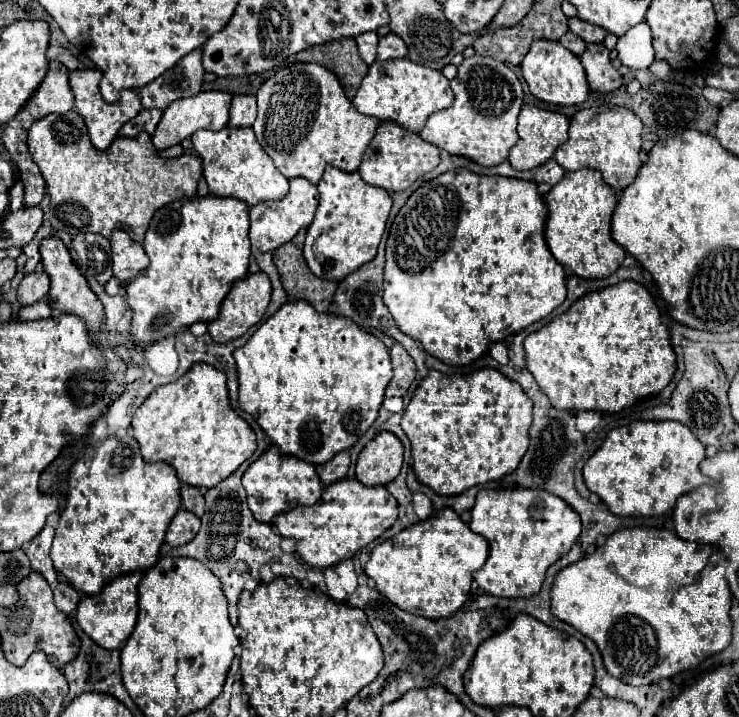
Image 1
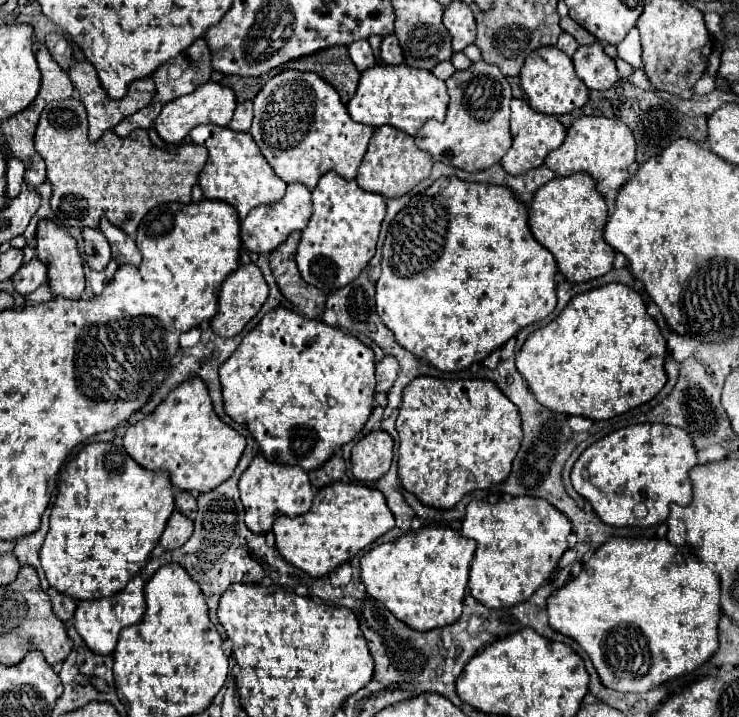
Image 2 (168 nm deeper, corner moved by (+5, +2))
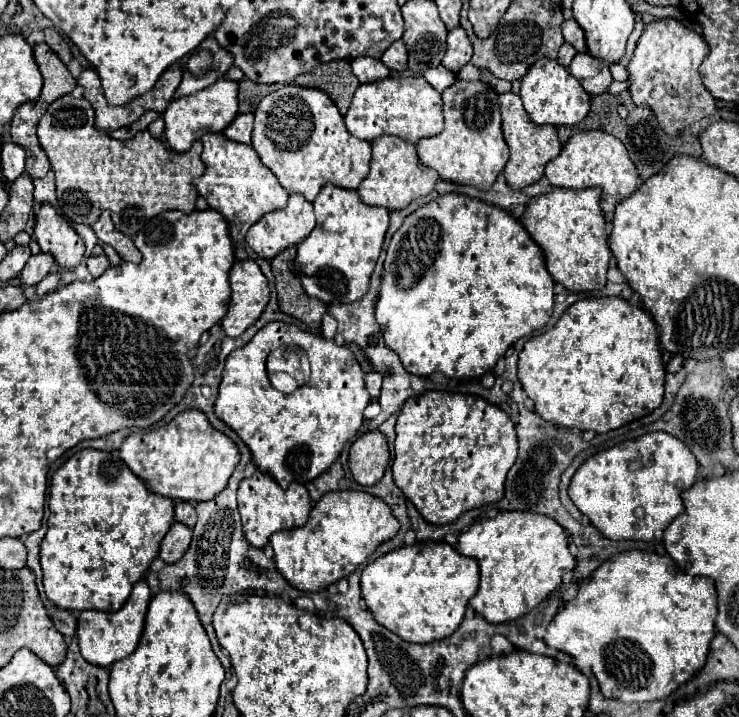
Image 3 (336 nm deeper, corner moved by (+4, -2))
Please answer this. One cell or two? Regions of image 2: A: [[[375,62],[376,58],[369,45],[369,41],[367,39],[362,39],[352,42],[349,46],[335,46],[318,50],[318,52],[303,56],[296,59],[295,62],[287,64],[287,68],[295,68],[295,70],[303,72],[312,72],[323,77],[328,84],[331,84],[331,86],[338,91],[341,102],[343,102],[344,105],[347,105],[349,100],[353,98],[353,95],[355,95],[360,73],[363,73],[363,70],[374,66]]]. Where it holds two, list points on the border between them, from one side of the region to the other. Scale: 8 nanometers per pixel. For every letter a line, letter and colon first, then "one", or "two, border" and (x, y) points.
A: two, border (348, 46), (347, 51), (350, 60), (359, 73)

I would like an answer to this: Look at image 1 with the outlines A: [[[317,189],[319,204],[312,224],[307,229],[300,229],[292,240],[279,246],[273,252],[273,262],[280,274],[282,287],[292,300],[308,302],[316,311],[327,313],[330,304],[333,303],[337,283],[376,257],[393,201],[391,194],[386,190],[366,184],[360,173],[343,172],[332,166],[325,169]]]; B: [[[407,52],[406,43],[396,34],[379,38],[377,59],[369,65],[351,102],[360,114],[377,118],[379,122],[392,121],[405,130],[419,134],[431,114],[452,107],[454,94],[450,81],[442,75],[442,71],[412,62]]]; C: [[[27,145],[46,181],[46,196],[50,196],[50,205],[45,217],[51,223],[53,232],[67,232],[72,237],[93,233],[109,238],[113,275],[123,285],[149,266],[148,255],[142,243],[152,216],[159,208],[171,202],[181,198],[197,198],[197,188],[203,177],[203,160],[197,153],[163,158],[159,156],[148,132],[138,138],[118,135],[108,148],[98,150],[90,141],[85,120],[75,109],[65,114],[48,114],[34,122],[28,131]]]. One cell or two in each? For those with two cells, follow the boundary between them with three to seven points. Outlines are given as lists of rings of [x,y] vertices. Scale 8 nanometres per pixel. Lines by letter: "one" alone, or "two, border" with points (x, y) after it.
A: two, border (307, 229), (302, 247), (303, 260), (307, 267), (318, 277), (336, 283)
B: two, border (406, 57), (391, 59), (377, 59)
C: two, border (109, 238), (111, 233), (117, 227), (120, 227), (135, 241), (141, 243)

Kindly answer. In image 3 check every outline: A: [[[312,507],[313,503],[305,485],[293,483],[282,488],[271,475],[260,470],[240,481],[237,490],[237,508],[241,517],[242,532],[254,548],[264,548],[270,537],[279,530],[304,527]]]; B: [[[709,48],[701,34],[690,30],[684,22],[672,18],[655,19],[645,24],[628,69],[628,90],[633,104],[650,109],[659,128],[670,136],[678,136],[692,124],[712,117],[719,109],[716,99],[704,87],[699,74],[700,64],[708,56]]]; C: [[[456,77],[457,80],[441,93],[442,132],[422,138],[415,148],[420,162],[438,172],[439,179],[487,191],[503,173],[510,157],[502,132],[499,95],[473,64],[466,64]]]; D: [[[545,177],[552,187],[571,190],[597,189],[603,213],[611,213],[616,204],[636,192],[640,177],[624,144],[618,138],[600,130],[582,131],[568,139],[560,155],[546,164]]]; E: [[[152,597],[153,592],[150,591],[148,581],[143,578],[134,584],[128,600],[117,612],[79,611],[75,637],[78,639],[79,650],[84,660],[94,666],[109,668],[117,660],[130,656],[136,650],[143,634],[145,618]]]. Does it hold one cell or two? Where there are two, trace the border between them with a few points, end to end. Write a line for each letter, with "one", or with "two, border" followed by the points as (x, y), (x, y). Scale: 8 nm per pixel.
A: one
B: one
C: two, border (457, 78), (482, 81), (489, 85)
D: one
E: one

